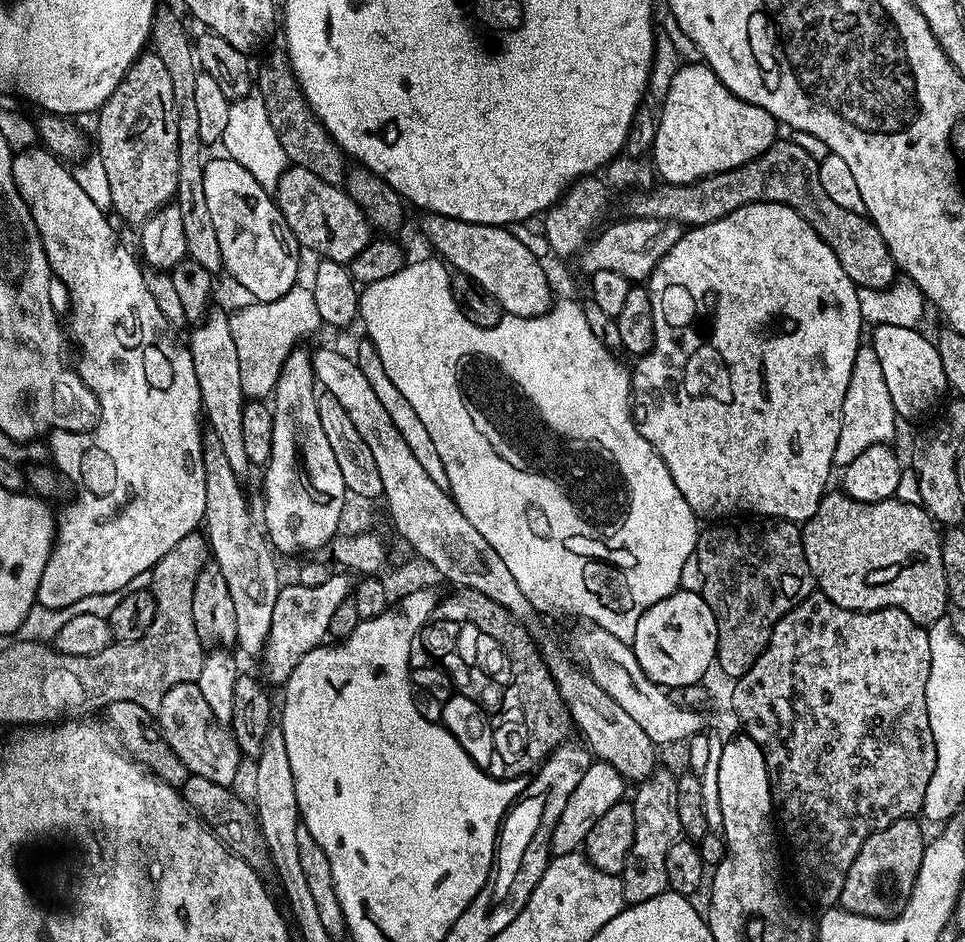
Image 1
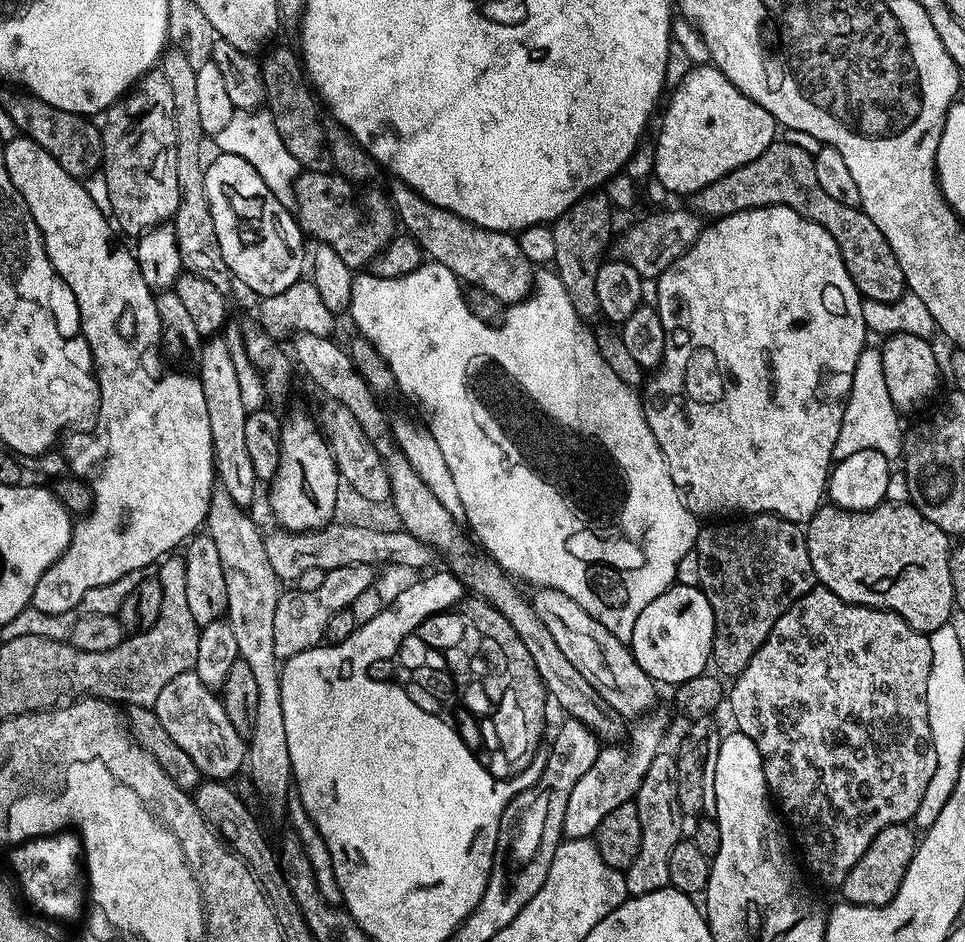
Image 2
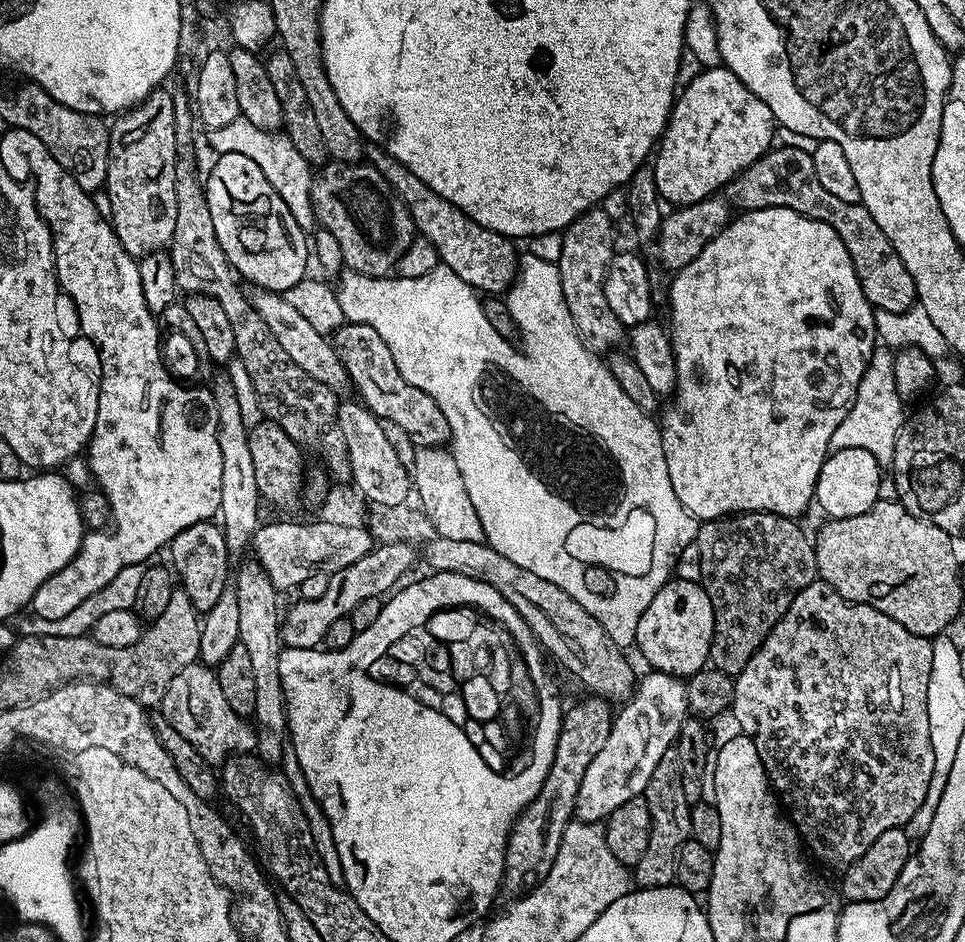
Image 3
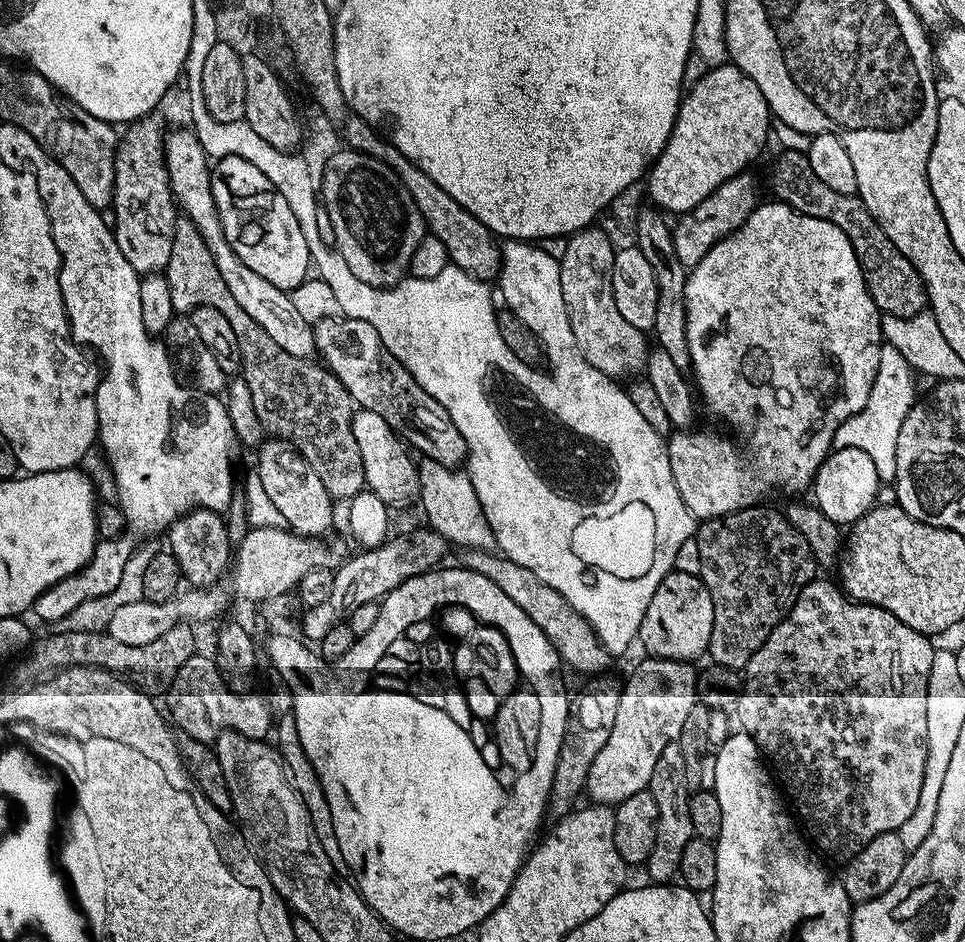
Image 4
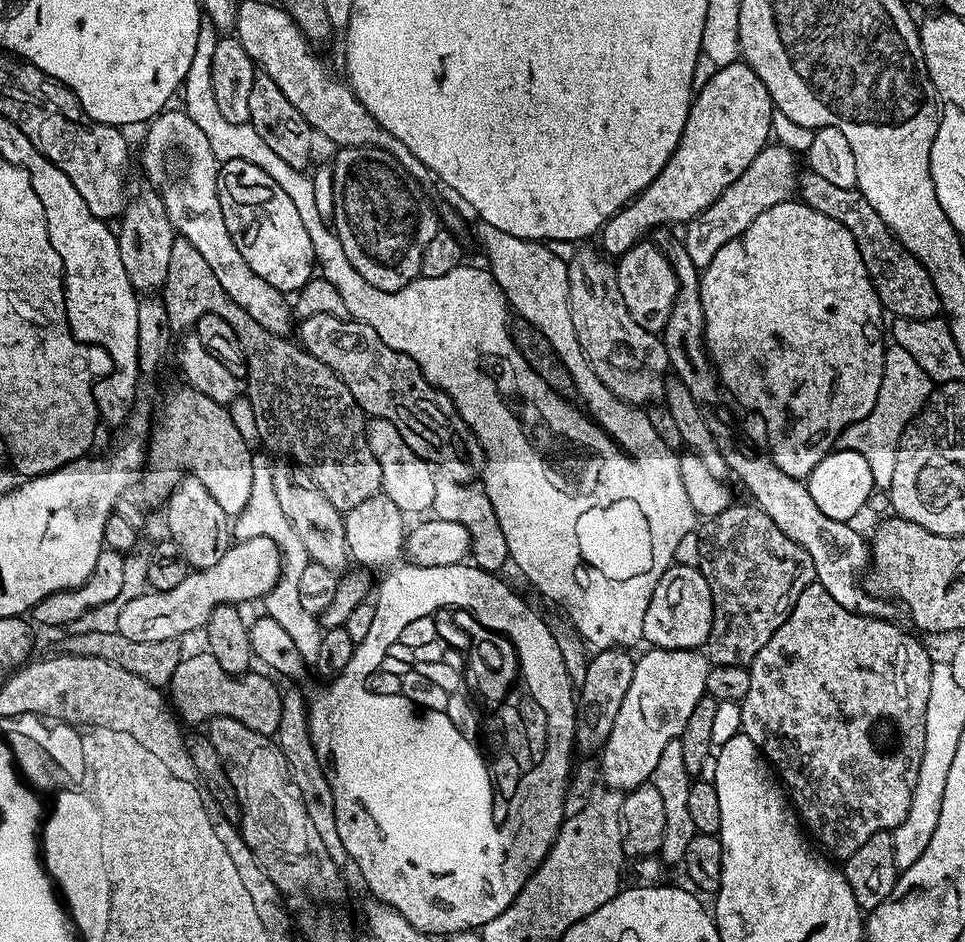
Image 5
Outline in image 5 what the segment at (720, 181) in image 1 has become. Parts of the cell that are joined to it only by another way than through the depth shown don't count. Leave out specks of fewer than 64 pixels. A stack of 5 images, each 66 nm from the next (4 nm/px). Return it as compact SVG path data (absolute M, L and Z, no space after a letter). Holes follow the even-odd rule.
M804 170L798 176L798 196L803 203L818 210L818 214L826 214L826 218L834 218L834 222L842 222L842 226L850 230L885 313L905 320L931 320L941 315L938 290L934 290L930 274L922 266L922 262L918 262L918 258L910 254L910 250L896 241L886 222L878 218L874 206L866 202L859 190L833 186L819 174Z

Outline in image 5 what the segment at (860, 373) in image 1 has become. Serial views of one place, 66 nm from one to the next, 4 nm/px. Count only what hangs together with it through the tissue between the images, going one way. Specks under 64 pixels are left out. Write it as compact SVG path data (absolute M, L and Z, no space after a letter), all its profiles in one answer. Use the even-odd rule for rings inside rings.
M892 342L884 350L884 369L882 370L882 386L878 390L878 402L874 402L874 410L866 414L858 422L854 422L838 441L840 448L854 450L866 458L866 466L870 466L873 485L877 489L887 490L890 482L894 482L894 458L900 445L902 434L909 422L916 417L921 406L928 400L934 382L914 362L914 357L902 346Z

